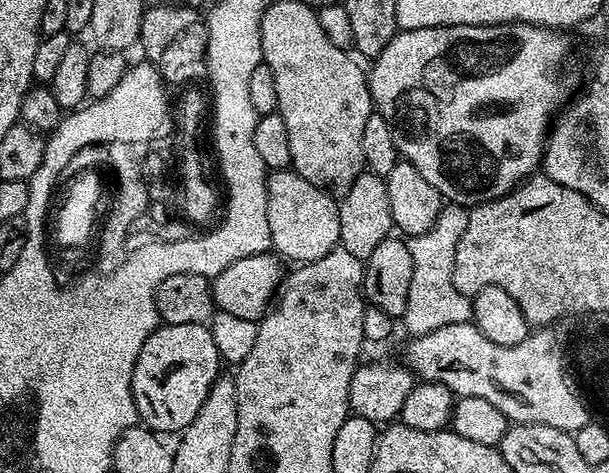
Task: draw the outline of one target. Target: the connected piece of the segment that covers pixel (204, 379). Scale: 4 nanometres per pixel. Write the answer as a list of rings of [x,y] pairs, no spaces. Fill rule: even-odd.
[[[162,323],[154,332],[149,333],[147,342],[143,342],[143,350],[139,350],[139,358],[131,374],[131,394],[135,398],[138,421],[158,434],[184,432],[187,426],[191,426],[195,414],[199,414],[199,406],[203,406],[222,368],[221,355],[219,350],[215,350],[215,341],[211,339],[211,334],[205,324]]]

